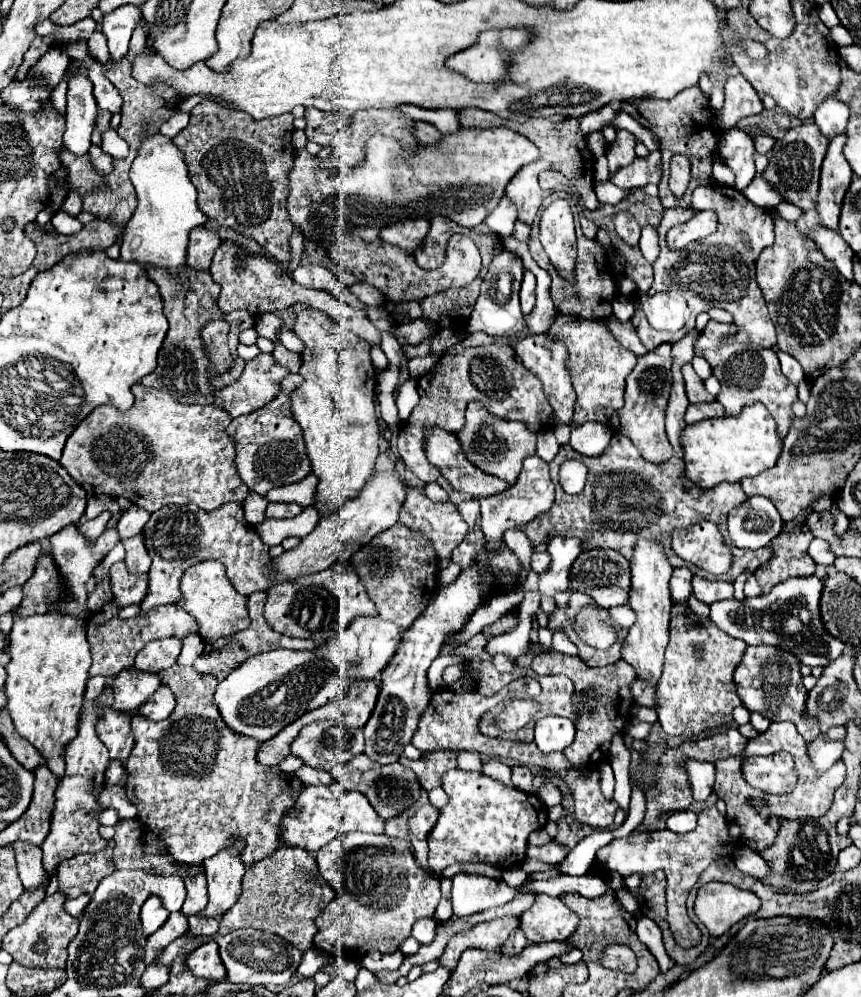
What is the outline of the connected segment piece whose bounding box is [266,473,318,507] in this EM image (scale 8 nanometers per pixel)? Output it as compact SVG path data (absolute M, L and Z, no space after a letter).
M310 473L308 477L304 477L304 479L298 481L298 483L270 489L270 491L266 493L266 499L268 499L270 503L274 503L274 501L284 501L284 503L298 503L298 505L302 505L302 507L308 507L308 505L314 505L316 485L318 485L318 479L314 477L314 473Z

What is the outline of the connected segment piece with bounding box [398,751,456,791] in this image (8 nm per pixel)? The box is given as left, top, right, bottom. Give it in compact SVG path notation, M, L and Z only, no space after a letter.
M438 751L438 753L424 753L418 761L410 761L406 757L400 757L398 761L416 773L422 789L430 791L442 783L442 775L446 771L456 767L456 753Z

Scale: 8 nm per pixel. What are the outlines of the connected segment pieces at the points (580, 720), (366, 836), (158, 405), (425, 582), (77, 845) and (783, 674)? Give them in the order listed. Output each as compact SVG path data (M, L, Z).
M552 651L552 653L538 655L532 661L532 671L536 675L562 673L562 675L570 677L574 683L572 705L574 705L574 713L576 713L576 739L570 747L564 749L566 759L572 765L586 765L586 763L594 761L594 757L600 755L604 745L610 745L612 737L620 735L622 729L626 727L628 715L630 715L630 705L634 703L630 687L632 687L632 681L636 679L634 669L626 661L618 661L608 667L584 671L584 663L580 659L572 659L570 655Z
M348 833L332 843L324 845L316 855L320 875L332 885L336 897L316 919L318 933L314 935L314 947L330 953L330 957L342 961L360 963L368 951L394 953L410 937L410 929L418 919L434 917L436 905L440 901L440 879L426 875L414 861L410 845L402 839L392 839L388 835L372 833Z
M136 383L132 393L136 401L128 411L114 409L112 405L94 409L94 413L70 433L64 445L60 465L88 491L88 495L104 493L110 497L126 497L150 513L168 503L196 503L200 509L212 511L222 503L240 503L246 497L248 487L234 467L234 445L226 435L232 417L224 409L214 405L180 405L170 393L144 387L142 383Z
M400 523L374 537L362 551L354 553L350 563L364 581L370 599L376 603L378 615L382 619L396 621L402 629L408 629L412 621L422 615L422 609L426 609L436 591L438 559L430 547L430 541Z
M106 685L104 693L100 693L94 701L82 707L80 721L78 721L78 735L66 747L66 775L62 777L56 789L56 809L52 813L50 833L42 843L44 869L48 873L52 873L62 861L78 853L96 853L106 847L106 841L98 835L100 823L88 813L100 811L96 797L98 797L98 791L104 787L104 769L110 757L108 757L108 749L102 745L102 741L98 741L96 721L112 705L112 699L114 699L114 691L110 685Z
M770 645L748 647L744 651L740 665L734 671L734 683L736 683L738 695L748 711L766 715L770 721L792 721L806 741L810 737L818 735L818 731L820 731L818 723L804 719L808 691L802 685L800 663L792 653L786 653L786 651L770 647Z

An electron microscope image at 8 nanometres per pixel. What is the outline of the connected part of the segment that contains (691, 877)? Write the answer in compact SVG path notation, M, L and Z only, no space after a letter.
M708 807L702 813L698 813L698 825L694 831L686 835L672 833L668 829L652 829L640 835L630 835L628 839L614 839L606 847L602 847L596 853L596 859L604 863L610 871L620 873L622 877L628 877L632 873L638 873L642 877L654 873L654 871L664 871L667 878L667 916L670 929L674 933L674 939L682 947L694 947L700 943L700 929L696 923L688 917L686 911L686 899L696 885L700 873L718 857L724 855L724 845L732 843L730 833L728 833L728 821L716 807Z

